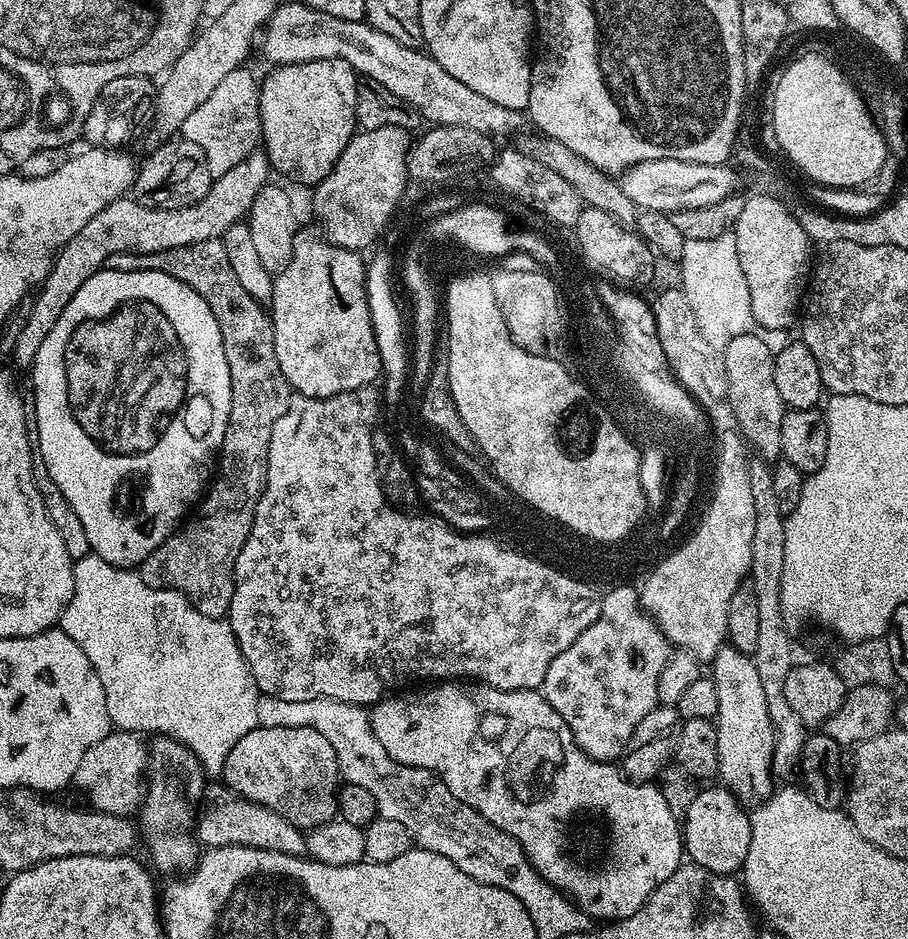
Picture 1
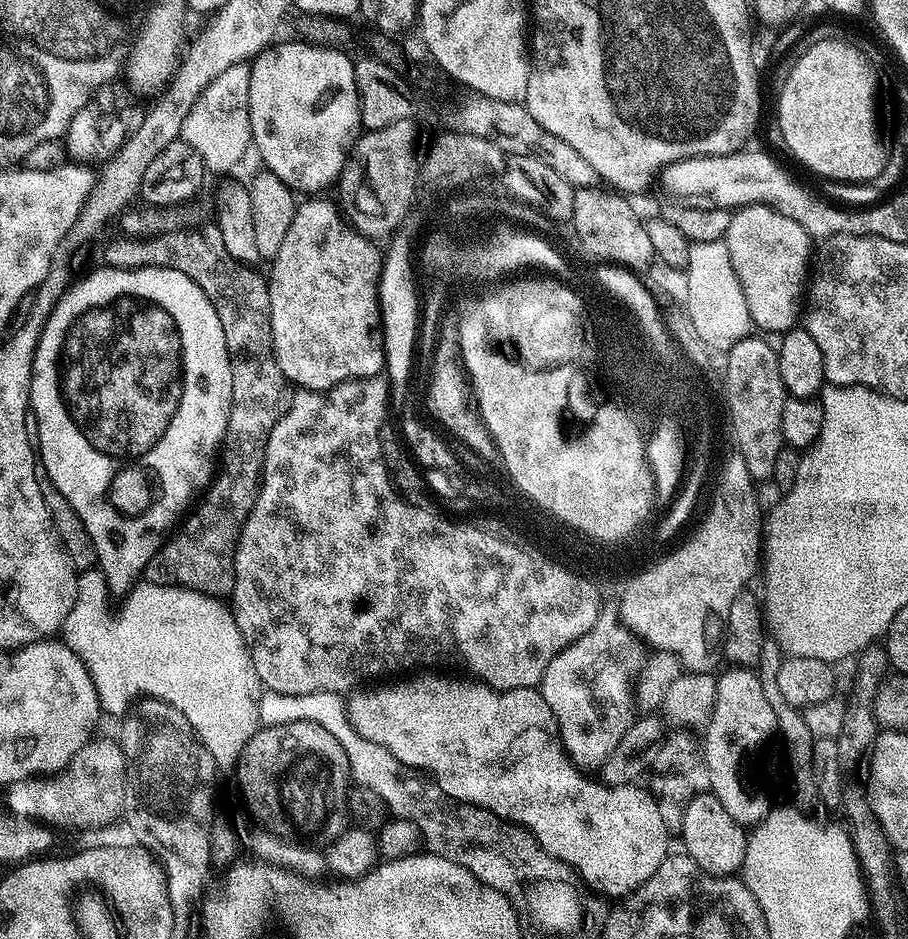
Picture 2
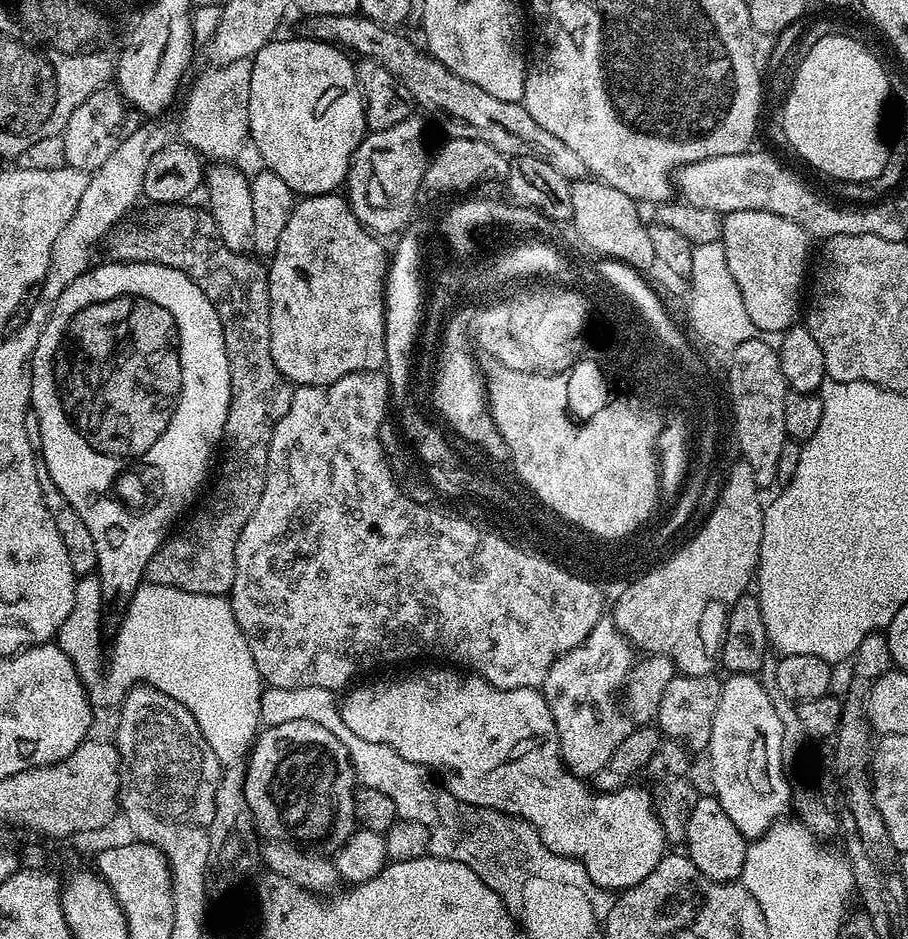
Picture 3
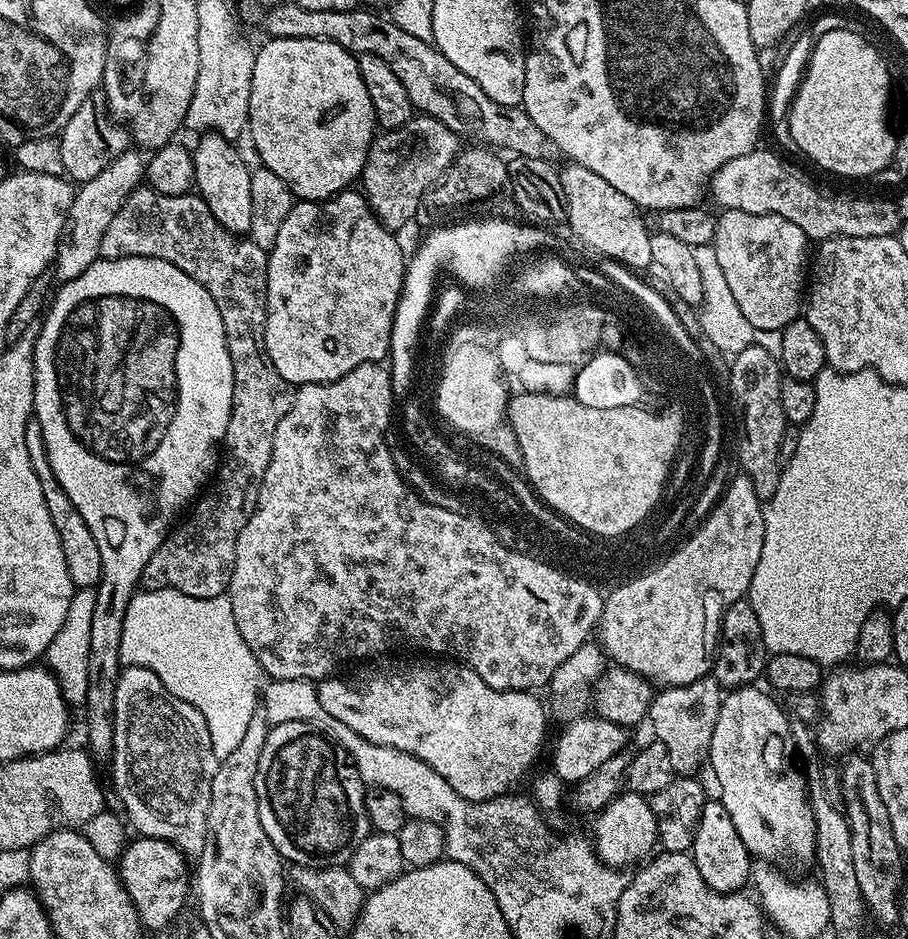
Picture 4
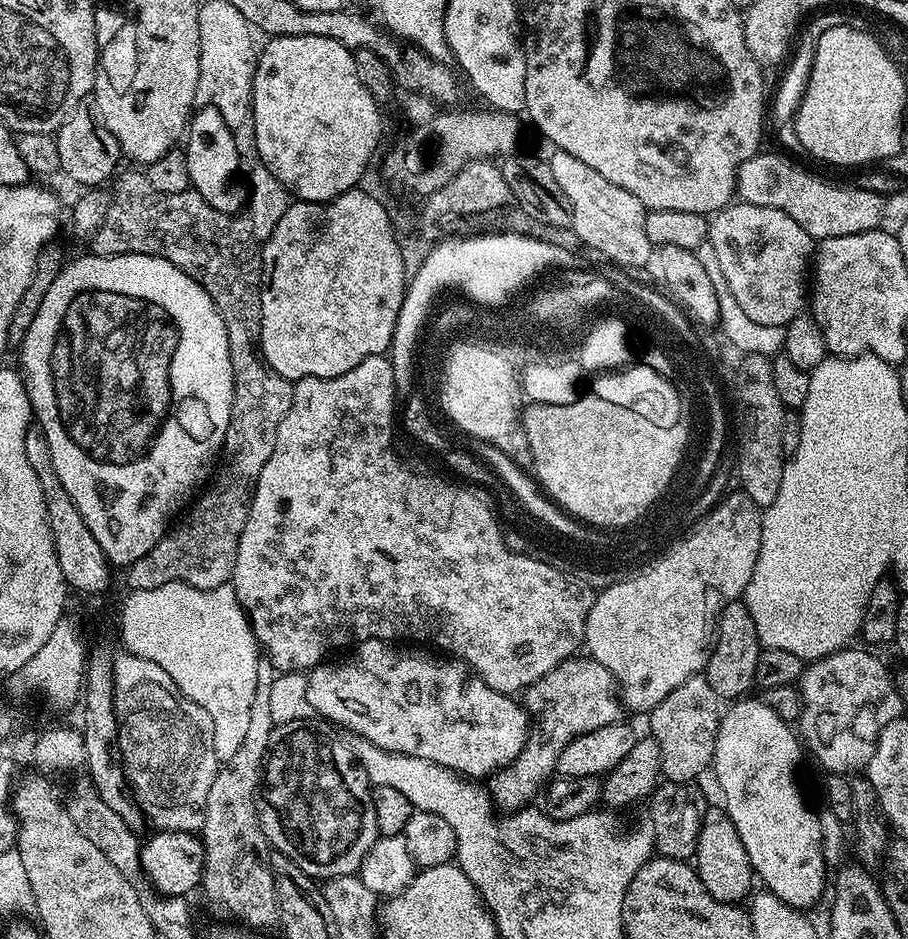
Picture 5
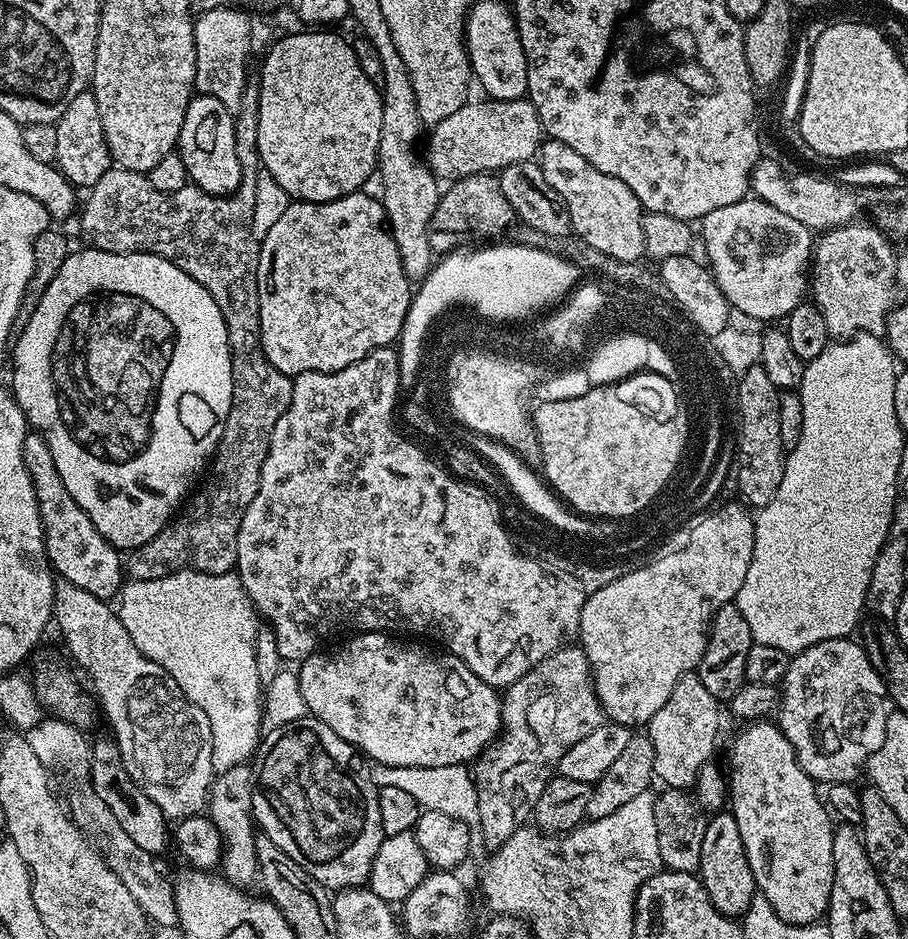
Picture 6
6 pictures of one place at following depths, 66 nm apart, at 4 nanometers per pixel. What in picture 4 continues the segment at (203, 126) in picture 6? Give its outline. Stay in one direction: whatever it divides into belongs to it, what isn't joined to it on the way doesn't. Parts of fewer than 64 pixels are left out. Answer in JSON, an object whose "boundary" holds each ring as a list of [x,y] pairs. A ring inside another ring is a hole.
{"boundary":[[[205,132],[191,149],[194,162],[195,191],[210,206],[210,214],[226,231],[233,234],[247,234],[250,230],[250,178],[249,165],[244,165],[242,157],[236,153],[237,145],[216,132]]]}

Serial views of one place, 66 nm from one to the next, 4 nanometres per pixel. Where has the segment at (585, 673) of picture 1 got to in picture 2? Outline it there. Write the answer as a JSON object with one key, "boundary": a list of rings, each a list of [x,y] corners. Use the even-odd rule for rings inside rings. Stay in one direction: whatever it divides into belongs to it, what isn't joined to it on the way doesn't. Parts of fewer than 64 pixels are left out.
{"boundary":[[[605,607],[598,614],[598,622],[594,622],[594,626],[590,626],[590,630],[582,634],[582,638],[578,638],[568,648],[563,648],[554,657],[550,666],[546,666],[546,674],[538,685],[538,691],[544,695],[545,702],[558,722],[568,757],[581,770],[603,769],[606,758],[610,758],[610,754],[618,750],[618,742],[622,742],[626,730],[630,730],[632,723],[637,720],[638,692],[634,685],[650,659],[650,652],[644,641],[624,624],[619,611],[612,608]]]}

